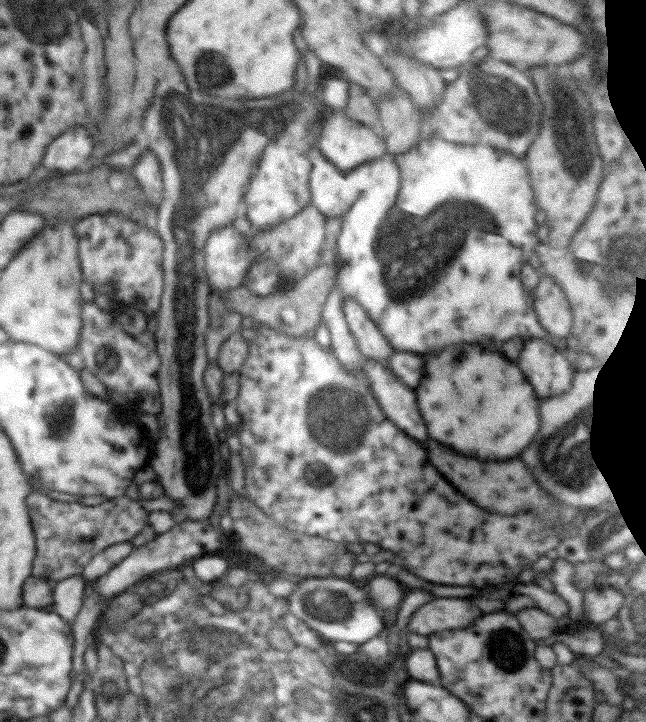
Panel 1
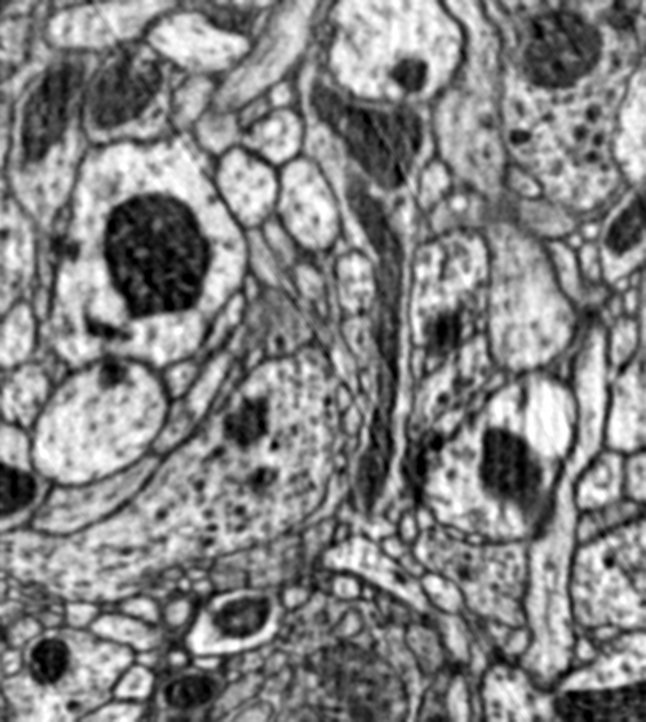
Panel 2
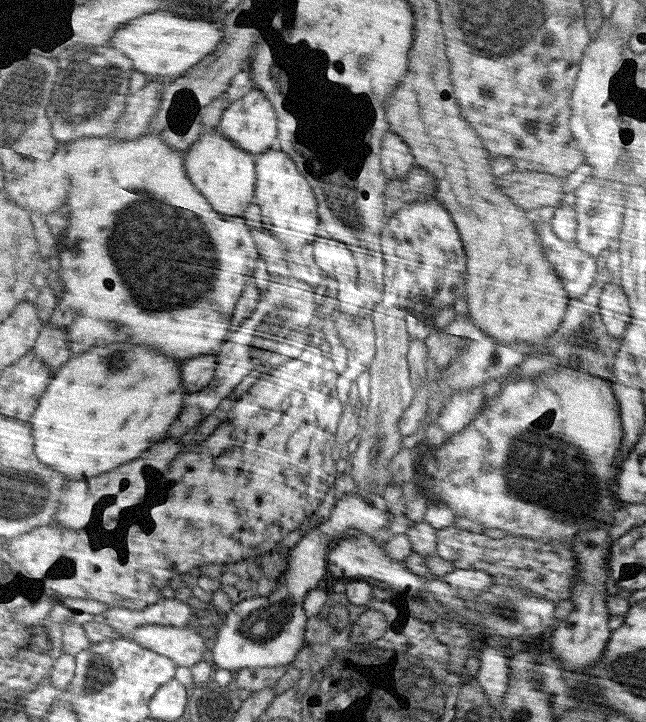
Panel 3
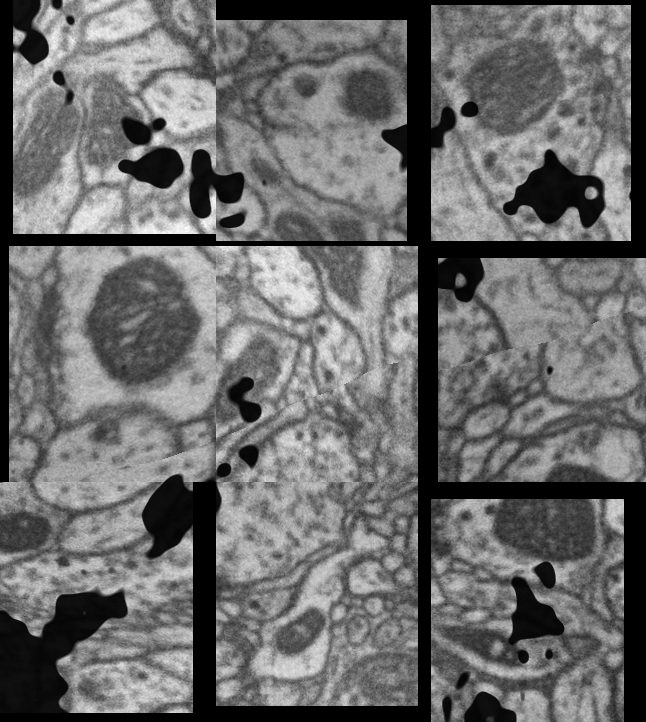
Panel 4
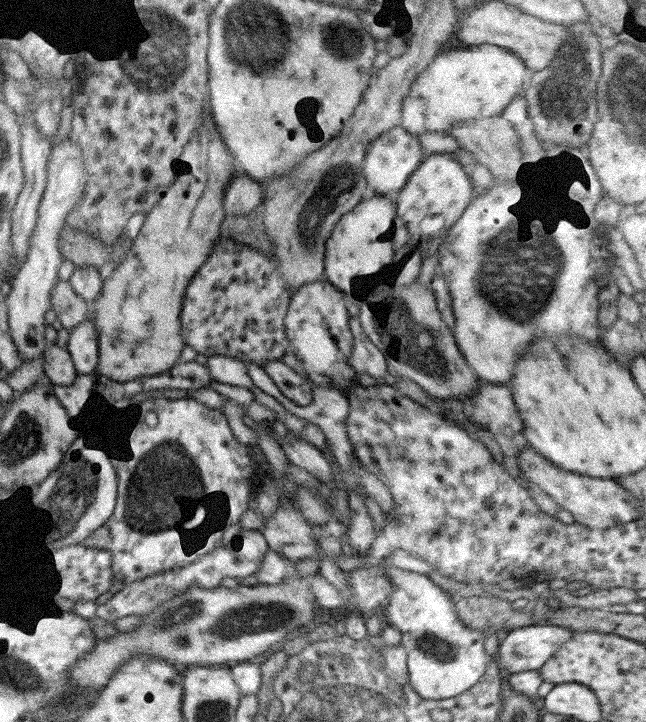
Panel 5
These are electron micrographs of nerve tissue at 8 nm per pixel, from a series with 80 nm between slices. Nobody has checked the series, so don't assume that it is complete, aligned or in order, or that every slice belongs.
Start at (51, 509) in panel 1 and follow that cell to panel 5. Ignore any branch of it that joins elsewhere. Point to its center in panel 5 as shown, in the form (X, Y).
(140, 597)

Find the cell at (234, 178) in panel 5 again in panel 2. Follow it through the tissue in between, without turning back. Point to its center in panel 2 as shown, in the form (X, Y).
(436, 184)

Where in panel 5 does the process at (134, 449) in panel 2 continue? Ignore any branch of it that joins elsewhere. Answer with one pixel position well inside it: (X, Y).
(581, 410)

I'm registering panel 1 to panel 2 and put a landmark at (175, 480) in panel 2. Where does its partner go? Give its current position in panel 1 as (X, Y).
(399, 464)

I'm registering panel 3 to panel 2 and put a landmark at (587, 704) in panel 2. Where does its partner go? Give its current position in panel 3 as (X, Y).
(623, 663)

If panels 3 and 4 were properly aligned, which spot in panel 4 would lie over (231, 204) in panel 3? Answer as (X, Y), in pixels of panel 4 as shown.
(219, 269)

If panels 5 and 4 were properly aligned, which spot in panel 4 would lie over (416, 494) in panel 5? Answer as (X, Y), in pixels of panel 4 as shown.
(313, 491)

